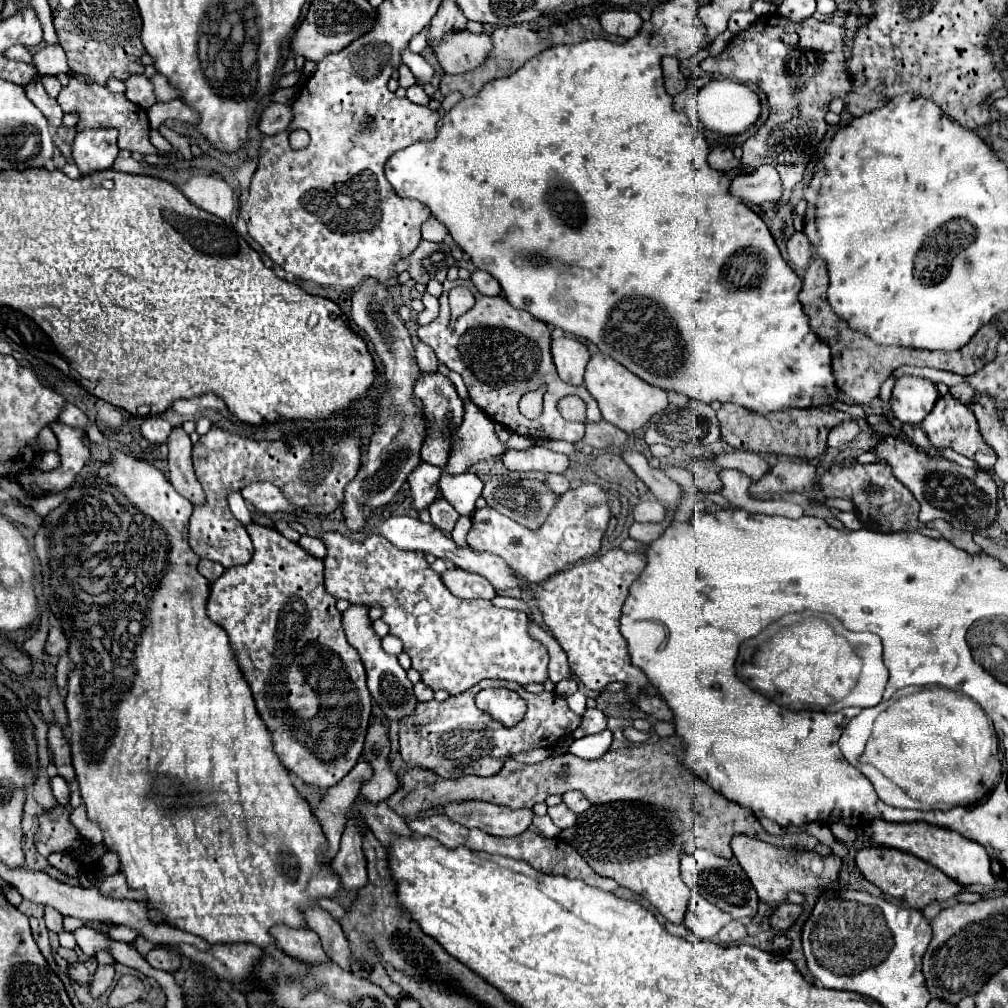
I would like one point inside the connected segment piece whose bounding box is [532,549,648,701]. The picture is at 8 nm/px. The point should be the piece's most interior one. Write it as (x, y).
(582, 606)

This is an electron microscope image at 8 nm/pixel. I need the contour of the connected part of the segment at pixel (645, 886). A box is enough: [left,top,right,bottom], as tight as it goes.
[560,803,692,923]

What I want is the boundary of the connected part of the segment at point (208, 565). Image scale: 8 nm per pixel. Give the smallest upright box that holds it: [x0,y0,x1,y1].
[198,561,224,581]

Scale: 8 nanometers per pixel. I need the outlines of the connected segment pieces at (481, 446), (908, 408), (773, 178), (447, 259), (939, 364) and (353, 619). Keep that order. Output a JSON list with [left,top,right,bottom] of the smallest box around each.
[[446,399,536,475],[890,375,938,425],[730,165,782,205],[408,241,454,283],[902,323,1002,377],[342,605,418,721]]

